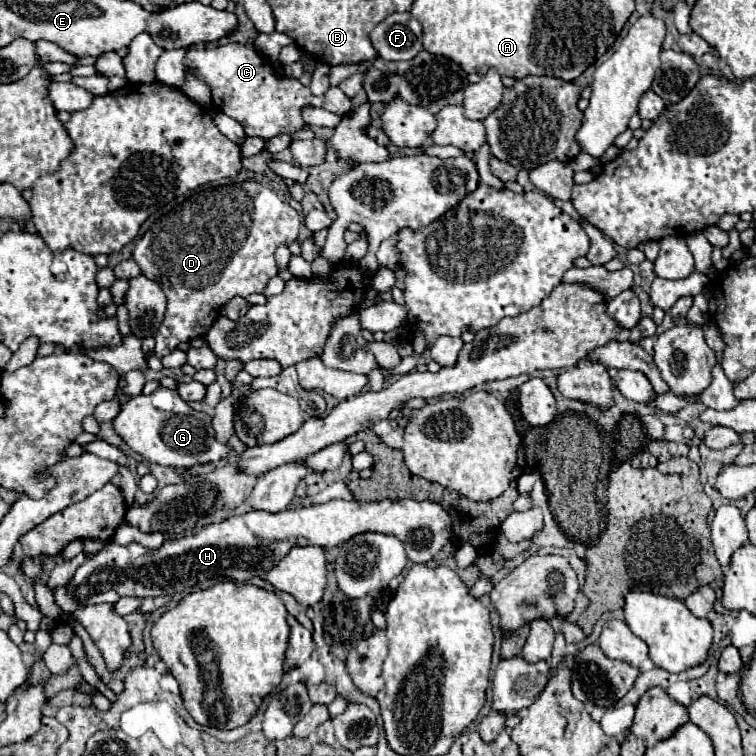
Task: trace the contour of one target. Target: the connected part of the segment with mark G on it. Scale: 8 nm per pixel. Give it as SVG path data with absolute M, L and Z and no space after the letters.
M159 387L151 395L131 397L121 405L113 419L115 433L141 457L165 467L193 467L197 463L211 463L227 457L229 447L215 439L211 417L191 409L173 389Z

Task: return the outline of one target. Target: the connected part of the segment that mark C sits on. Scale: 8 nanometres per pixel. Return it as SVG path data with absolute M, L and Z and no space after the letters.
M227 43L213 49L191 47L185 55L187 67L195 69L211 87L213 105L243 125L247 137L271 139L283 133L297 133L307 127L301 111L305 107L325 107L331 113L345 115L351 111L351 99L339 87L329 87L321 97L313 95L299 79L279 75L277 65L269 63L255 49L243 43Z

